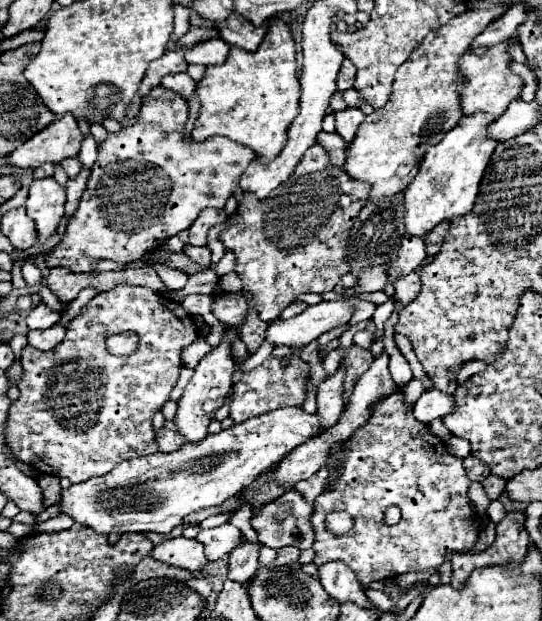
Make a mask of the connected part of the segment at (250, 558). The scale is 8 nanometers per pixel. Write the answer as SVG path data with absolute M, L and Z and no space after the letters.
M243 541L243 545L235 547L229 553L229 573L227 577L231 581L237 581L241 585L247 585L249 579L257 573L259 569L259 561L257 561L259 553L257 553L257 545Z

